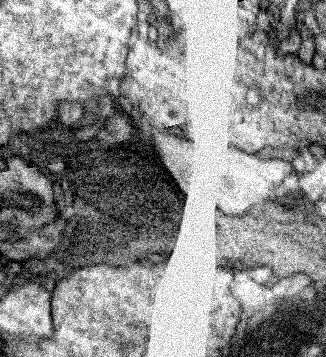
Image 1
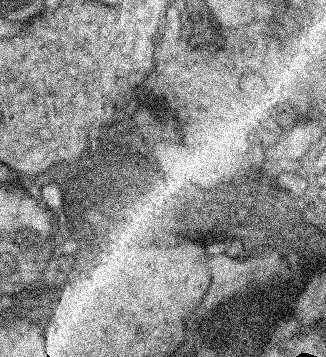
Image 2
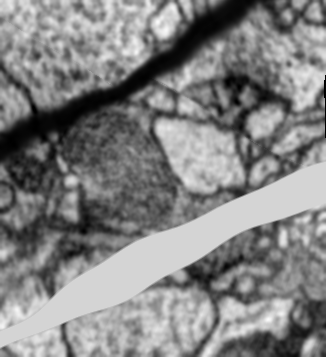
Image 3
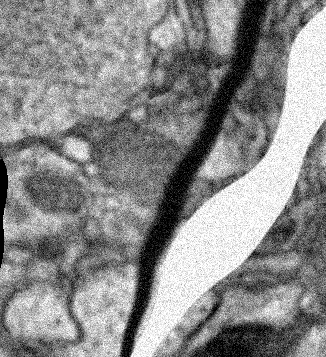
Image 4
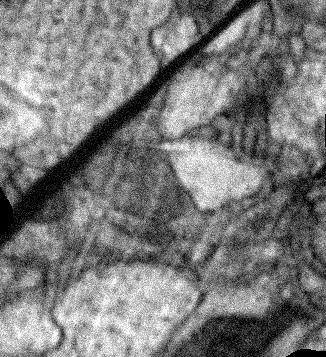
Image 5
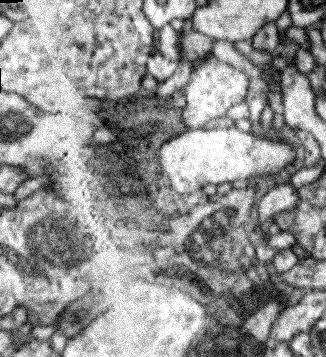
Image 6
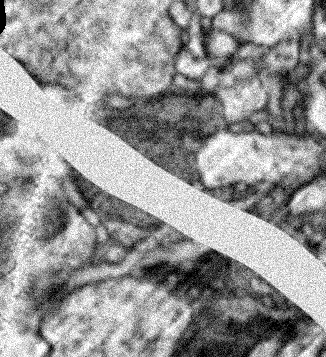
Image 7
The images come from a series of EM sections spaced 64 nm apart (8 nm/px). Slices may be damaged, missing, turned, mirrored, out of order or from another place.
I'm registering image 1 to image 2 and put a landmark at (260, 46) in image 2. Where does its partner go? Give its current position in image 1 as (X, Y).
(260, 57)

